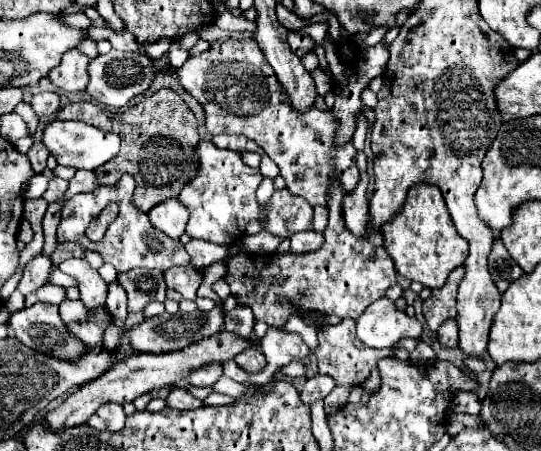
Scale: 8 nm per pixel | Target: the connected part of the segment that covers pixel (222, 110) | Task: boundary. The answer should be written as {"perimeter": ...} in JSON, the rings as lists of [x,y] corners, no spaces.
{"perimeter":[[[200,39],[196,44],[196,54],[190,55],[178,69],[178,79],[180,85],[204,107],[206,129],[212,135],[246,135],[256,141],[278,165],[288,191],[304,197],[310,205],[326,205],[330,173],[340,177],[346,191],[356,187],[360,173],[352,141],[344,147],[332,145],[338,129],[334,113],[318,109],[306,113],[294,111],[256,39],[226,39],[210,44]]]}

